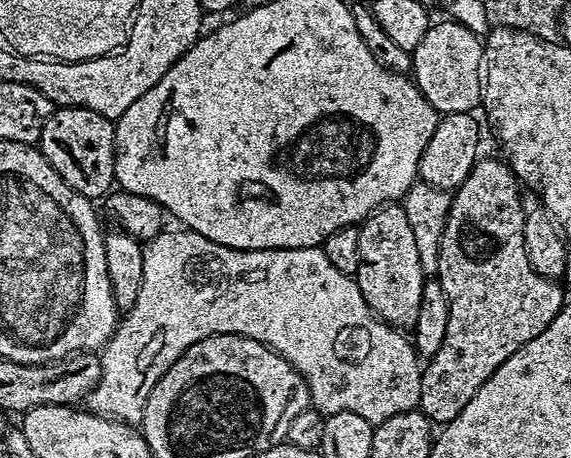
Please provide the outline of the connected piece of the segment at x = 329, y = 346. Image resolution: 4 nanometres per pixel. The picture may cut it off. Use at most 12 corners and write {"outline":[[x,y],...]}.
{"outline":[[143,246],[93,414],[141,424],[196,341],[243,335],[313,410],[377,425],[423,364],[321,246]]}

